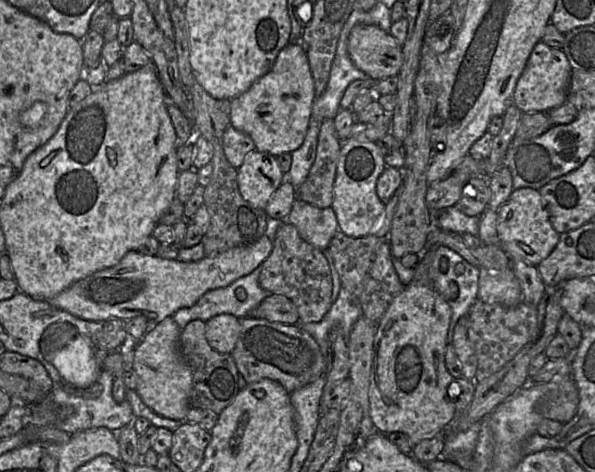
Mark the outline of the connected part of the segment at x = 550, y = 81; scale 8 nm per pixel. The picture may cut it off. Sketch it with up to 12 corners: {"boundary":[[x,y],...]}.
{"boundary":[[538,42],[513,103],[523,114],[567,102],[573,69],[561,49]]}

